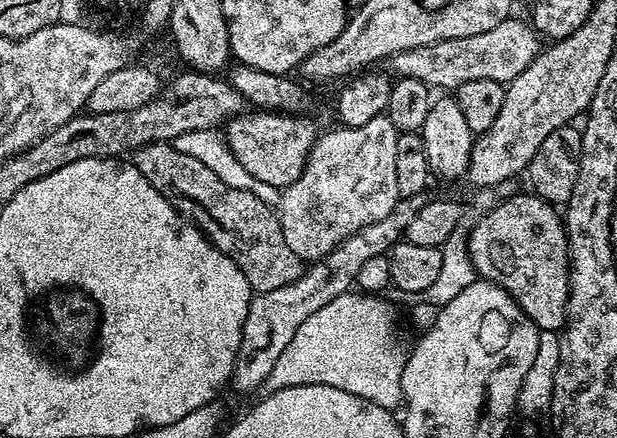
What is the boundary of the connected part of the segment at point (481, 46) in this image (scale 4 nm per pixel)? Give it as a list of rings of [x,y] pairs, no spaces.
[[[509,18],[498,22],[498,26],[493,26],[491,30],[486,30],[486,34],[470,34],[470,38],[450,38],[442,42],[434,42],[426,46],[418,46],[410,50],[402,50],[390,58],[390,65],[396,71],[397,77],[405,76],[406,78],[418,78],[429,88],[433,90],[455,90],[462,86],[462,82],[474,82],[478,78],[490,78],[494,82],[507,85],[509,80],[518,78],[530,62],[542,51],[542,40],[531,23],[524,24],[517,18]]]

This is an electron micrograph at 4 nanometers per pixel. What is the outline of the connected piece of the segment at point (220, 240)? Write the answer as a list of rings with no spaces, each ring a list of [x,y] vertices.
[[[154,142],[137,148],[131,153],[130,162],[140,171],[142,178],[146,178],[146,182],[150,182],[150,186],[154,186],[154,190],[158,190],[166,202],[170,202],[170,206],[174,206],[184,219],[191,220],[213,246],[231,258],[238,270],[246,274],[246,282],[252,287],[253,293],[278,290],[278,286],[294,282],[304,272],[305,261],[294,254],[290,246],[286,246],[286,234],[282,234],[279,215],[269,204],[262,202],[262,198],[254,198],[254,194],[246,190],[226,186],[226,182],[222,182],[214,170],[198,162],[198,158],[190,158],[190,154],[182,154],[172,142]]]

